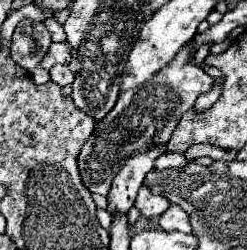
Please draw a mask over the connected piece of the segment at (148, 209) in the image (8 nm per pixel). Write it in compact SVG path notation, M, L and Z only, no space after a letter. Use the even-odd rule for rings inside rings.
M141 186L139 194L137 194L137 200L135 200L135 206L139 208L139 212L147 218L157 218L161 216L167 208L169 208L169 200L165 196L159 196L159 194L153 194L149 190L149 186Z

